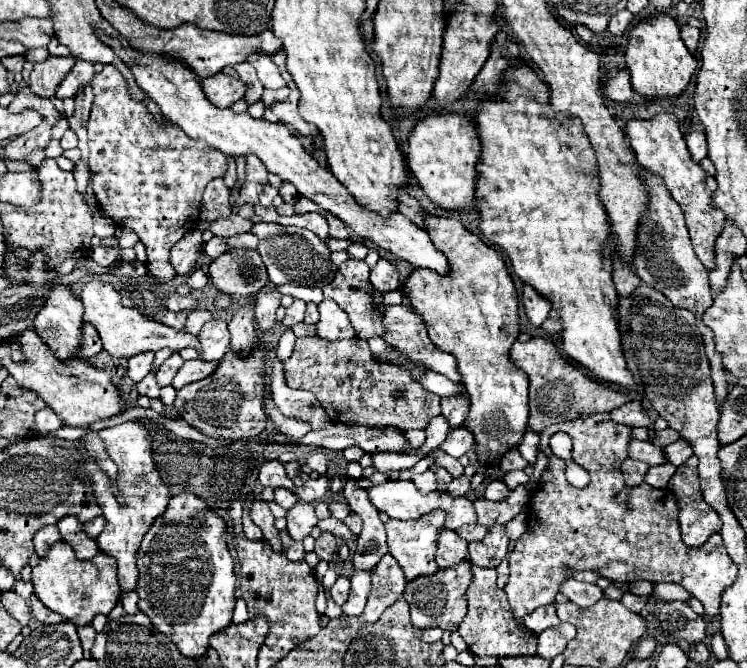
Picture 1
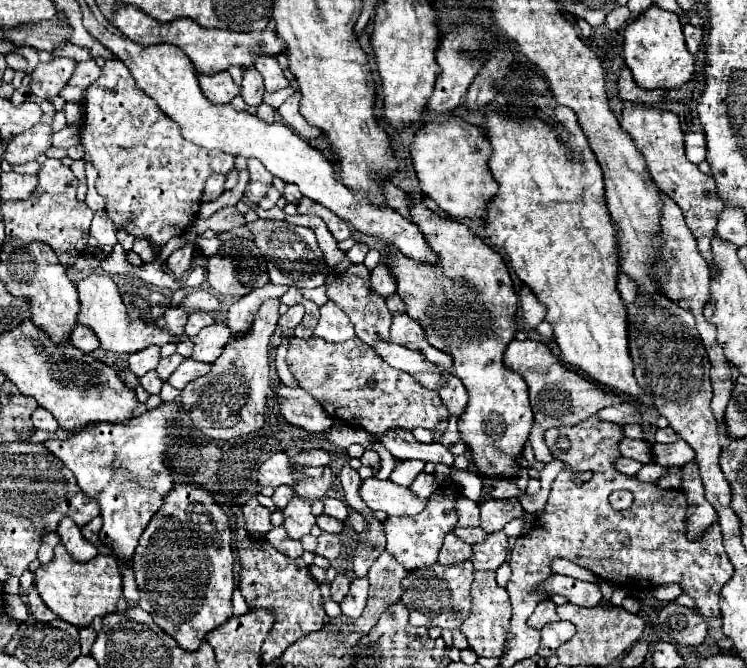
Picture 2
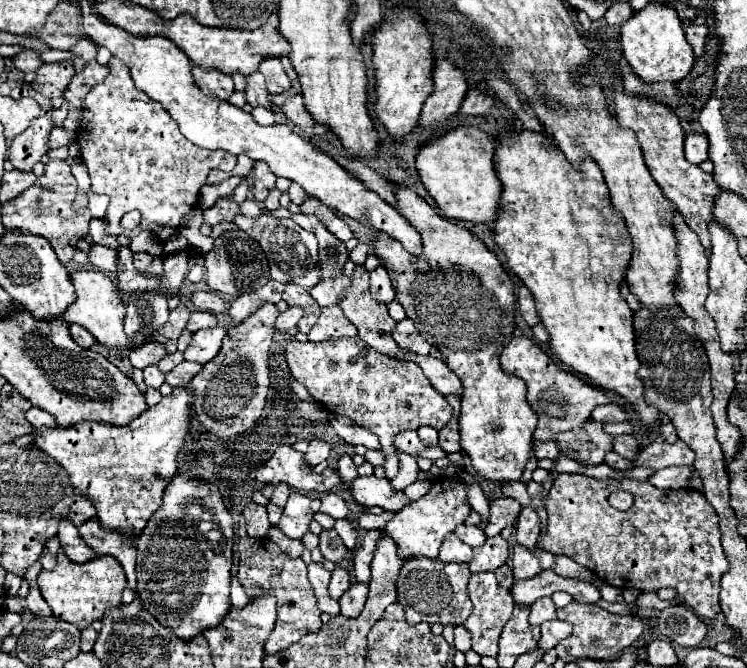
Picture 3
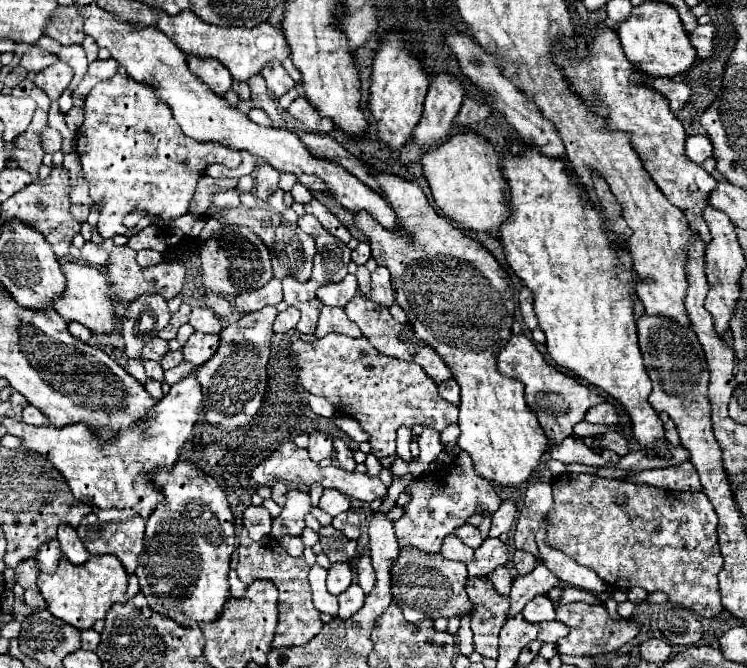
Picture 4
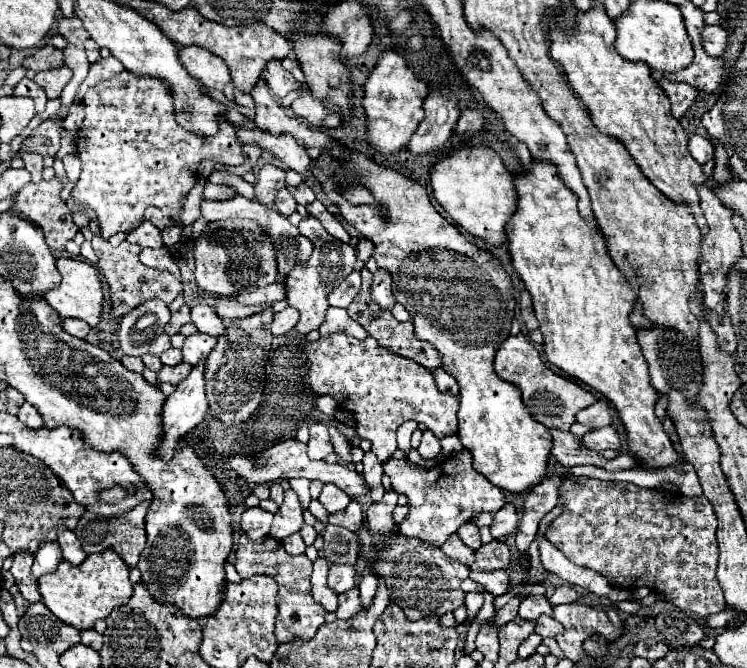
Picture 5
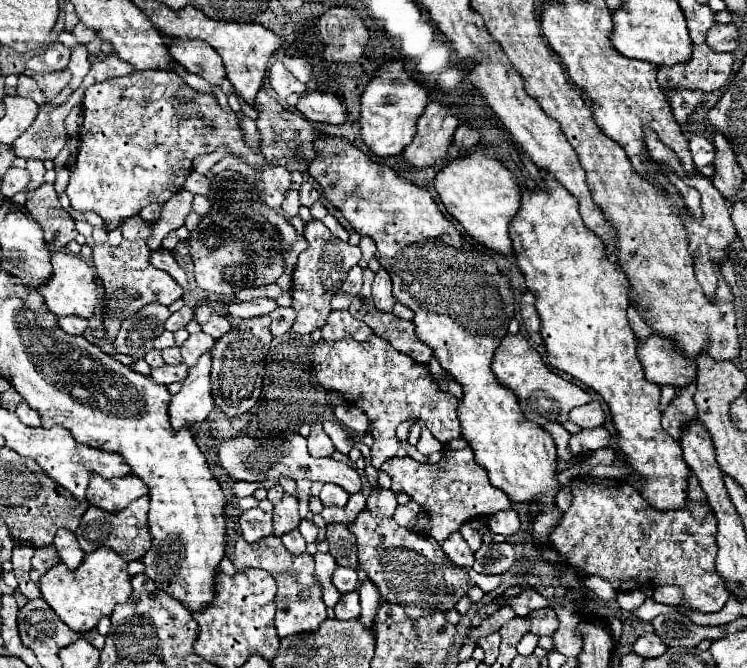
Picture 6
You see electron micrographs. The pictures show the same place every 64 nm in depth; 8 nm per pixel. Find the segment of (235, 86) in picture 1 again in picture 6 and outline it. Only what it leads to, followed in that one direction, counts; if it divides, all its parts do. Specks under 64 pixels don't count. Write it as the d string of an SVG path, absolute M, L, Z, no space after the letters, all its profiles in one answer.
M170 38L170 50L176 62L180 62L188 72L198 74L212 86L220 86L226 78L224 62L216 50L212 50L202 40L180 40Z

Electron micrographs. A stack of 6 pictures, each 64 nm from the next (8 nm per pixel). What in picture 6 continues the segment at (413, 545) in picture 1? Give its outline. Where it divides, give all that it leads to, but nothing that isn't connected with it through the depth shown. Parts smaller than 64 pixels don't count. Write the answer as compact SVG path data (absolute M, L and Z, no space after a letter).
M470 446L460 450L444 449L438 464L418 464L412 458L392 458L380 470L384 470L392 478L392 490L404 492L410 496L412 502L420 504L420 508L430 516L430 528L424 532L432 536L438 544L442 544L452 532L476 516L492 516L504 508L510 508L508 496L496 490L488 474L482 466L474 462L474 454Z

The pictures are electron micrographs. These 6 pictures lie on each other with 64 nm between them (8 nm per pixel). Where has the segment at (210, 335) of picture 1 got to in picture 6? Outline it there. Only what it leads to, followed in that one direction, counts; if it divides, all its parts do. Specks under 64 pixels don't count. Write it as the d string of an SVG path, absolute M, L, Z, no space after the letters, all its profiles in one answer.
M198 332L198 334L192 334L182 346L182 362L188 364L188 366L196 366L198 358L204 354L204 352L210 352L214 346L214 340L212 336L204 334L204 332Z

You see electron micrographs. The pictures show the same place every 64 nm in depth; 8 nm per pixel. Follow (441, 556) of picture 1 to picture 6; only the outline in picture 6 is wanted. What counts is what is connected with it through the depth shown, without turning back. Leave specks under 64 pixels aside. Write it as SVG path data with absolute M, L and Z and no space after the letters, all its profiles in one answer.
M454 532L452 536L448 536L448 540L442 544L442 550L444 550L444 554L454 564L472 568L472 564L474 564L474 552L468 548L468 544L464 542L464 538L458 532Z

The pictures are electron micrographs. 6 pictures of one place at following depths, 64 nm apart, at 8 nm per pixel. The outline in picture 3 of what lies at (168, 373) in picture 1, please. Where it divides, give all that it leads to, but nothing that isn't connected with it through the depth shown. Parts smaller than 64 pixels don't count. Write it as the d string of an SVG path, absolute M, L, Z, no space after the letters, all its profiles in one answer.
M174 352L174 354L164 356L164 358L158 362L158 368L160 368L162 374L168 374L168 372L172 372L182 360L184 360L184 354L182 354L182 352Z

